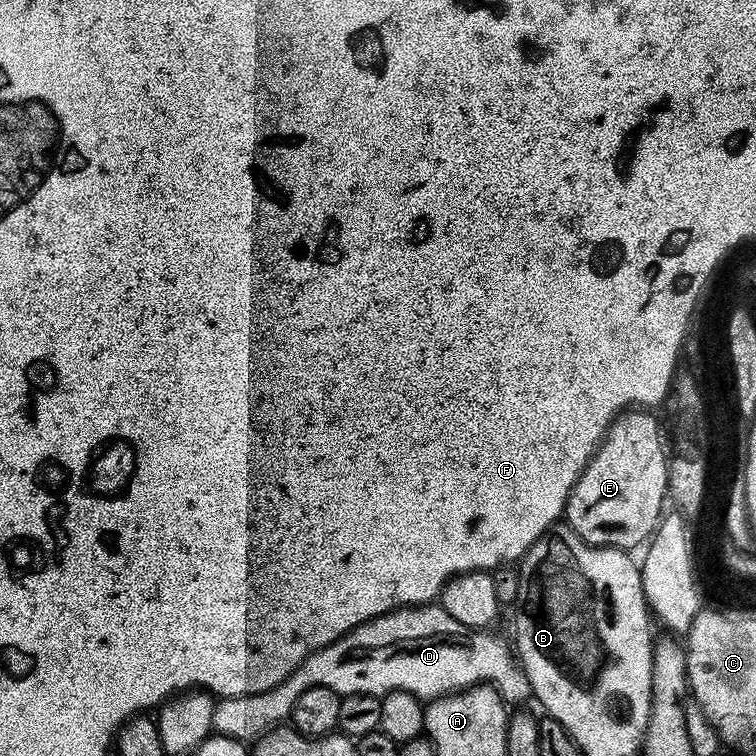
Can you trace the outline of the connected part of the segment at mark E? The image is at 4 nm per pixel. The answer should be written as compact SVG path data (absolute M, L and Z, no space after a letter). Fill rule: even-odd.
M625 410L612 421L592 461L584 467L564 506L567 527L596 548L633 550L656 531L669 495L668 452L662 424L648 410Z

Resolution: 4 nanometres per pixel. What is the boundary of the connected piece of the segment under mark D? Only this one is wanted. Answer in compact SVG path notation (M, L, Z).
M436 602L411 608L396 608L393 612L376 616L373 620L367 620L357 628L350 629L345 636L340 636L322 650L311 652L277 688L257 696L225 696L217 699L212 727L222 736L232 736L241 742L255 741L265 732L287 721L294 702L298 702L298 698L302 698L302 694L306 694L306 690L311 688L329 688L342 698L359 692L381 697L399 690L412 692L424 702L435 700L437 696L463 692L466 688L485 682L494 682L495 687L500 690L512 688L516 684L516 676L518 680L518 664L514 659L513 649L509 641L507 644L490 633L488 630L473 631L467 628L462 622L450 618L450 614L446 614L446 610Z

